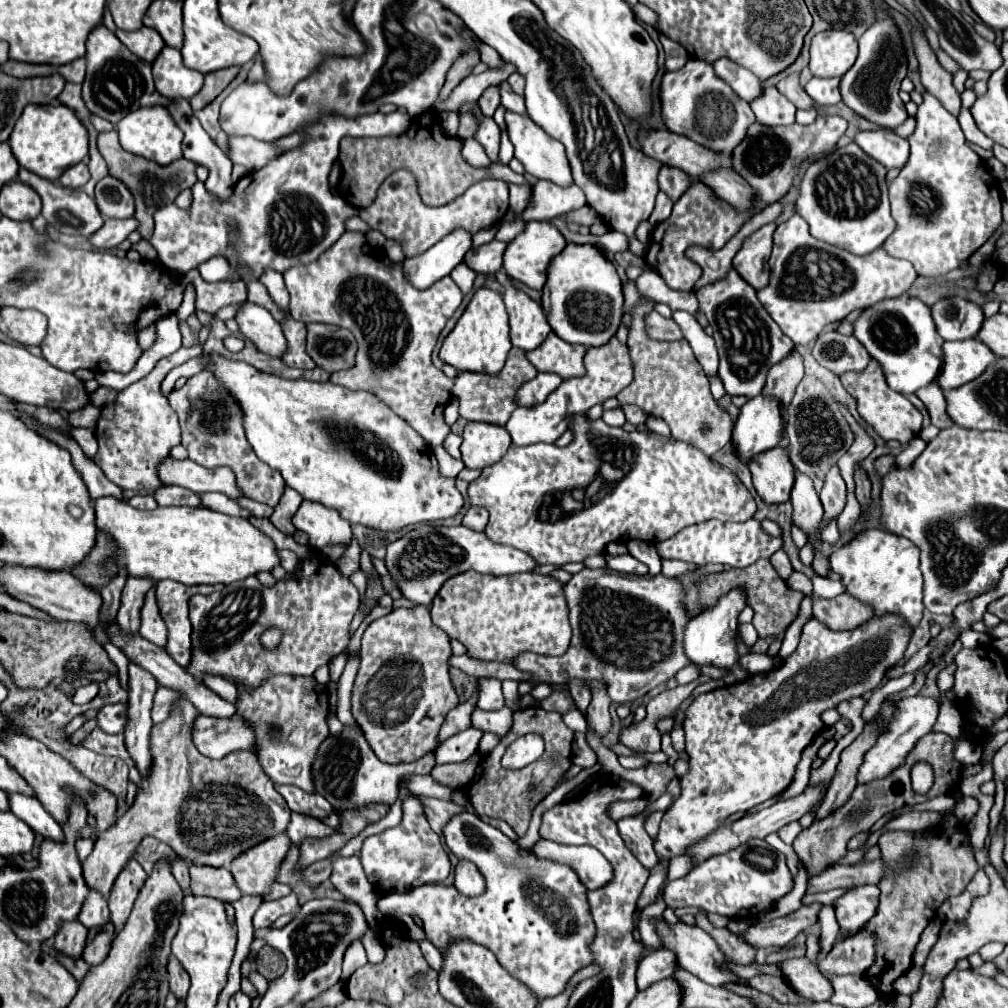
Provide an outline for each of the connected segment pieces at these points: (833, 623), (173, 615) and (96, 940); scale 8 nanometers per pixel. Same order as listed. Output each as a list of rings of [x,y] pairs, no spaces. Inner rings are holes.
[[[838,595],[834,599],[814,599],[814,617],[834,631],[846,631],[864,625],[872,619],[872,609],[850,595]]]
[[[160,581],[156,585],[156,597],[158,597],[158,605],[160,605],[160,613],[162,619],[168,627],[168,643],[166,643],[166,651],[174,657],[176,663],[180,663],[182,667],[186,667],[192,659],[192,623],[188,619],[188,601],[192,595],[196,593],[214,593],[216,589],[224,589],[224,585],[196,585],[196,587],[188,587],[176,581]]]
[[[104,927],[104,929],[90,931],[82,959],[88,965],[100,965],[106,959],[112,941],[114,941],[114,929],[112,927]]]

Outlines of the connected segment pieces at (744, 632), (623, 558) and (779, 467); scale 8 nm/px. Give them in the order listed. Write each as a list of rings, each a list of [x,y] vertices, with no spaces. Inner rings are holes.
[[[751,623],[743,624],[739,626],[741,640],[745,645],[751,648],[758,639],[758,633]]]
[[[606,549],[600,555],[606,559],[606,565],[612,571],[632,573],[632,575],[646,575],[648,573],[648,567],[642,561],[638,561],[636,557],[632,557],[632,555],[608,555]]]
[[[786,447],[768,449],[750,461],[752,481],[756,493],[764,503],[776,505],[790,501],[790,491],[794,485],[794,467],[788,459]]]

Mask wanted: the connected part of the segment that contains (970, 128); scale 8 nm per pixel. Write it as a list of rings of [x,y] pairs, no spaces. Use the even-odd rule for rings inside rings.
[[[962,109],[962,111],[960,111],[958,121],[960,121],[960,127],[962,127],[964,135],[966,135],[966,141],[976,143],[976,145],[980,145],[982,149],[992,149],[994,143],[992,143],[984,133],[978,131],[978,127],[976,127],[976,123],[974,123],[974,117],[970,115],[968,109]]]

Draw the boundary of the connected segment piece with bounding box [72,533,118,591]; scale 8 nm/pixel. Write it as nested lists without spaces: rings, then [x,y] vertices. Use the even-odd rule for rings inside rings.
[[[98,533],[94,549],[82,563],[72,567],[72,575],[76,575],[86,587],[94,587],[96,591],[104,589],[108,579],[112,579],[112,575],[116,575],[118,571],[116,565],[110,561],[112,553],[114,553],[112,539],[104,533]]]

